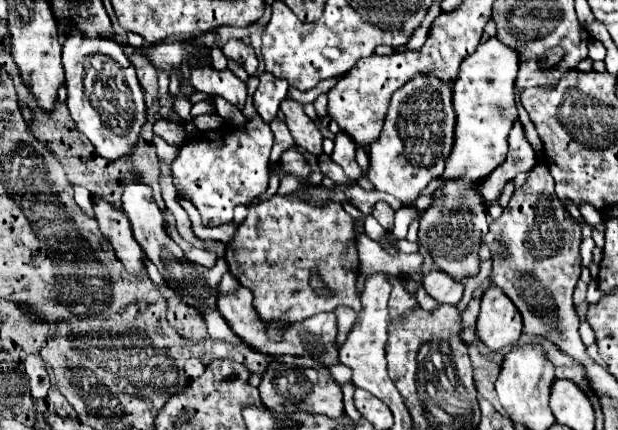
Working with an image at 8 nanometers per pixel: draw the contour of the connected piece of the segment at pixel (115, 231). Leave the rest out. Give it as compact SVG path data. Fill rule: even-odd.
M93 198L93 208L95 208L95 220L99 222L101 234L111 242L117 258L125 264L127 272L139 274L143 266L143 250L133 238L129 218L123 214L123 210L111 206L103 198Z

